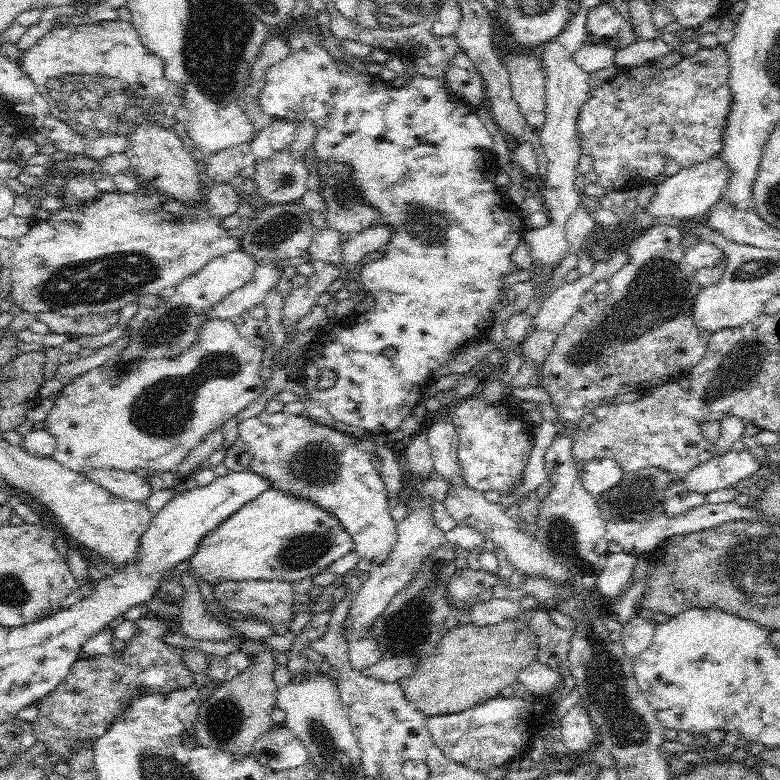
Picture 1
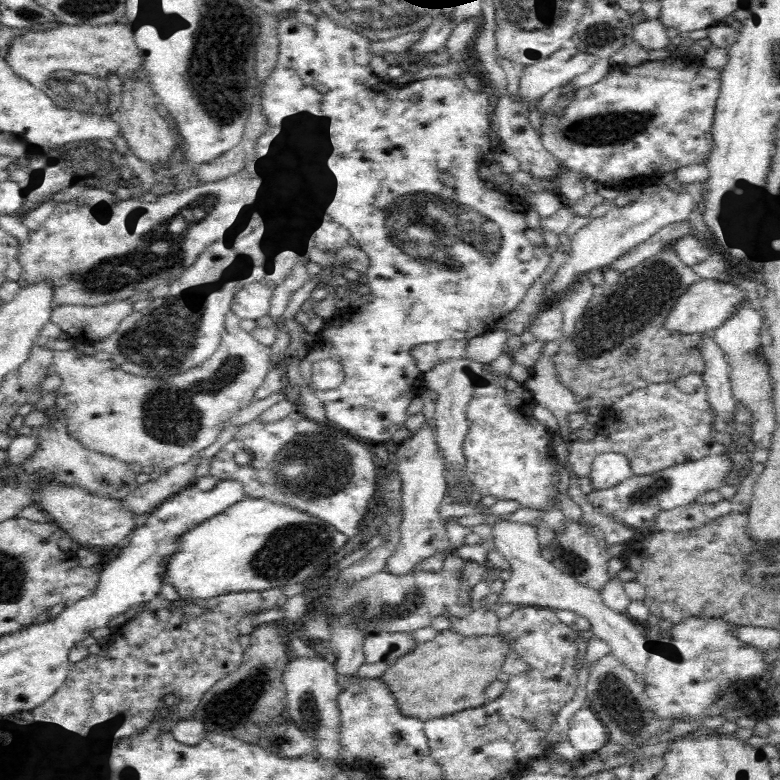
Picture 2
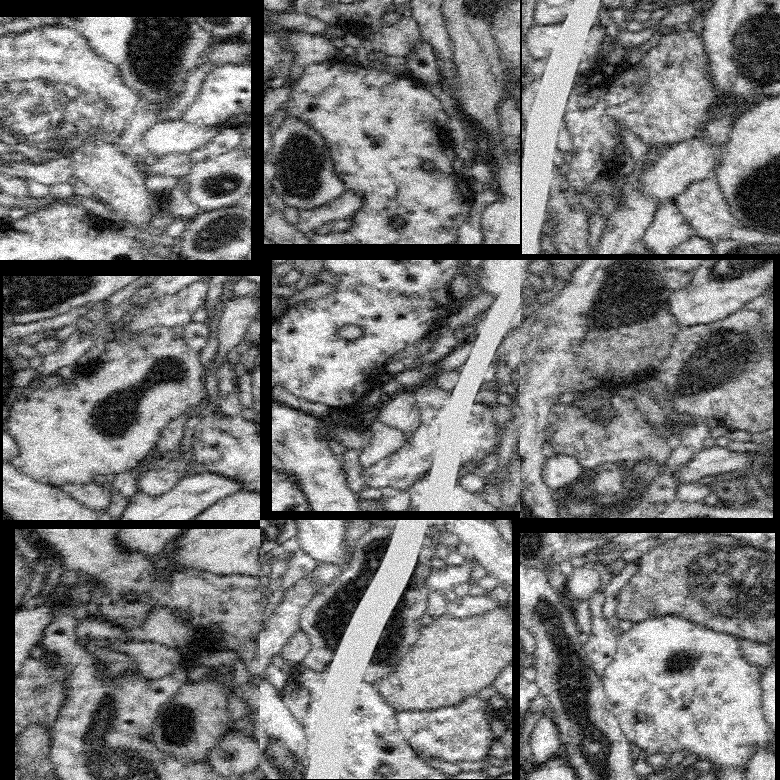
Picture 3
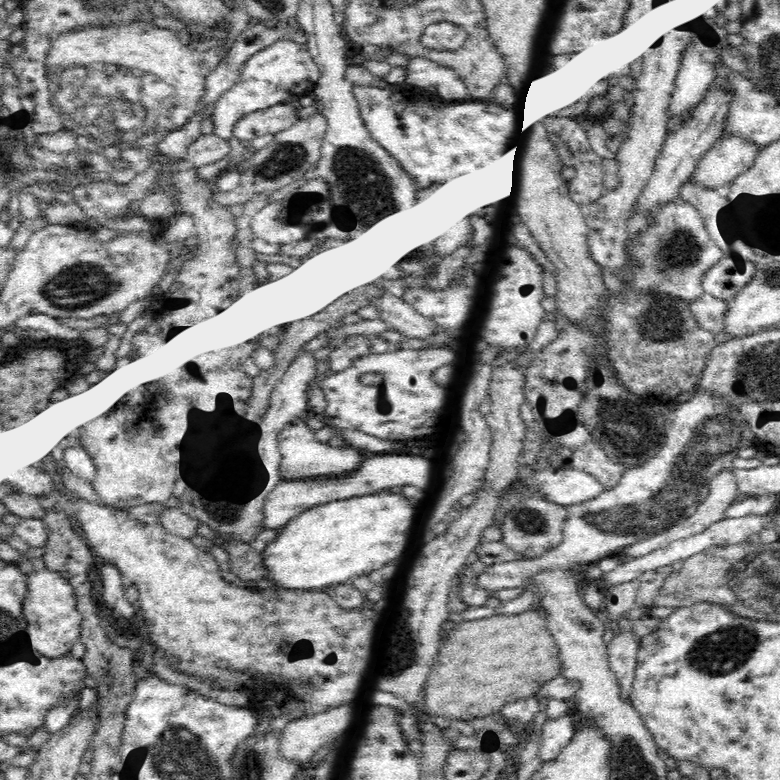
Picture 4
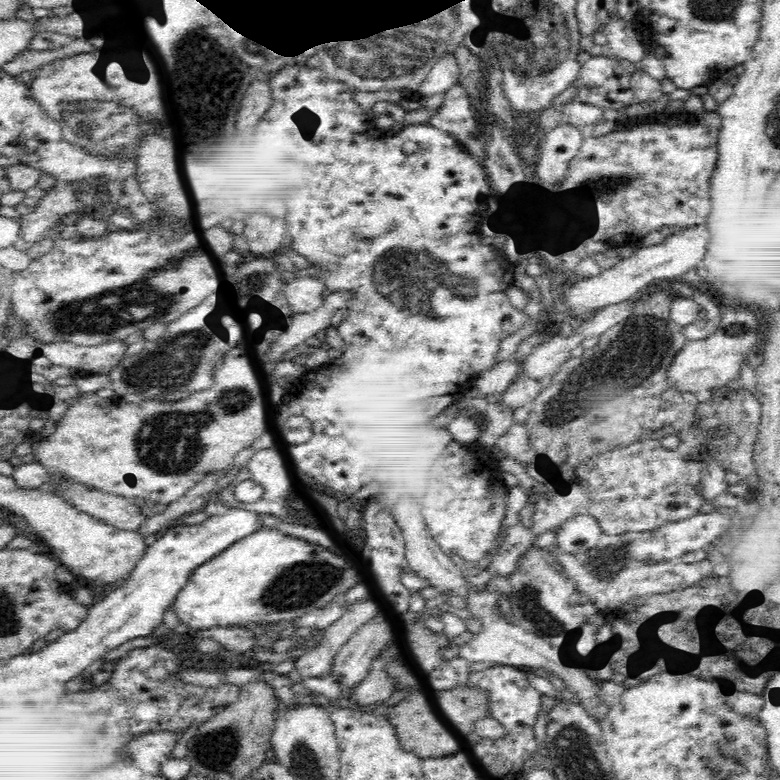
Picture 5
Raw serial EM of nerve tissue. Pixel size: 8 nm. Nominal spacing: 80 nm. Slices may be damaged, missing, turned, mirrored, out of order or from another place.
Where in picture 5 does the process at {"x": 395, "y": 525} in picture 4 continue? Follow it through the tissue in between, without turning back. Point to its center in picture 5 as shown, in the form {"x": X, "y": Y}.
{"x": 262, "y": 578}

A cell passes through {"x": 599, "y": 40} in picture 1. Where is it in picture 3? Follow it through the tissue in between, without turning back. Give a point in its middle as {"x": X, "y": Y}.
{"x": 557, "y": 8}

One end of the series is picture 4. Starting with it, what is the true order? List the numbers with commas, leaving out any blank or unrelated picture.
4, 3, 1, 5, 2

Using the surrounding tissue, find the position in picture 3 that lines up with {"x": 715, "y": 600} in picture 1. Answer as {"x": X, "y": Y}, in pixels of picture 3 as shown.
{"x": 678, "y": 610}

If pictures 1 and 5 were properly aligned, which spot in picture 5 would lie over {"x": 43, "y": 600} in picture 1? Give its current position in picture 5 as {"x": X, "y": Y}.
{"x": 35, "y": 631}

